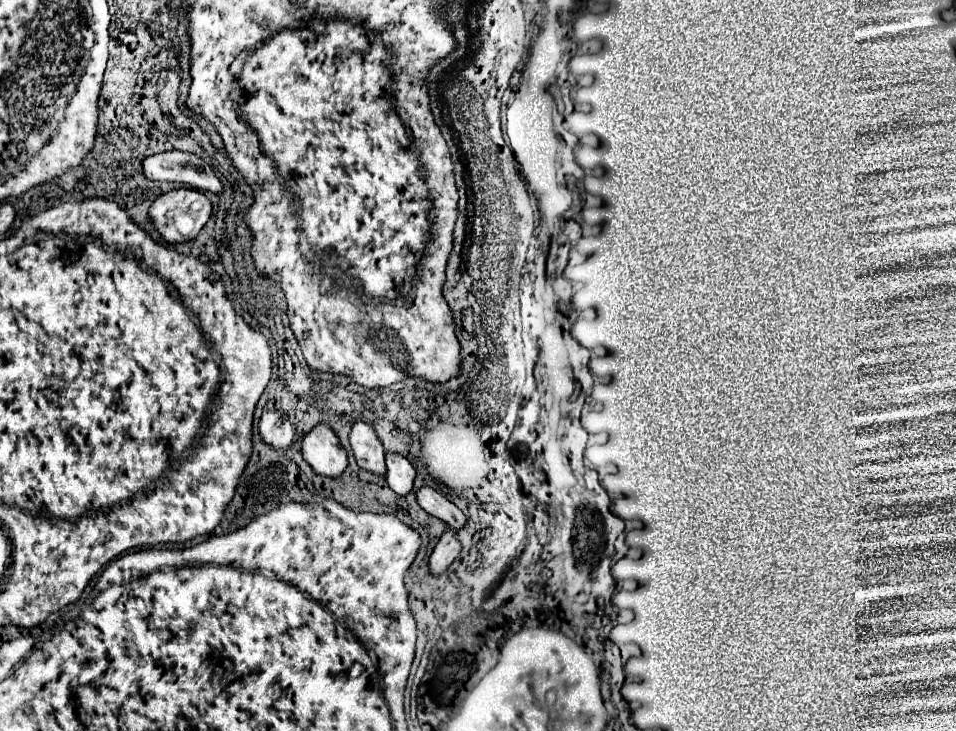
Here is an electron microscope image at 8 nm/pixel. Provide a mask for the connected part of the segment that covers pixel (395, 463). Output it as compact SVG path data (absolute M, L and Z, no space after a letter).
M386 453L386 467L388 467L388 473L386 473L388 485L398 495L410 493L414 485L414 475L416 475L412 463L398 453Z

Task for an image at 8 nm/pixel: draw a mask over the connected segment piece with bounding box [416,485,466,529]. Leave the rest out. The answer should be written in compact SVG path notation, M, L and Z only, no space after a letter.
M424 485L422 489L418 489L416 497L418 497L420 507L422 507L426 513L430 513L432 517L442 519L442 521L448 523L452 529L462 529L462 527L464 527L466 515L464 515L450 499L446 499L440 491L436 491L436 489Z

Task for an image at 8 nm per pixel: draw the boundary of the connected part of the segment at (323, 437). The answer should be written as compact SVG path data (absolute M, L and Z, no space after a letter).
M318 423L310 433L302 437L302 453L306 451L306 461L316 473L326 477L338 477L348 467L346 449L330 425Z

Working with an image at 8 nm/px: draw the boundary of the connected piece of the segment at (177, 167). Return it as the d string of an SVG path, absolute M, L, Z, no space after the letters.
M164 151L144 159L144 173L152 181L174 181L190 185L192 189L222 193L224 185L212 167L194 153Z

